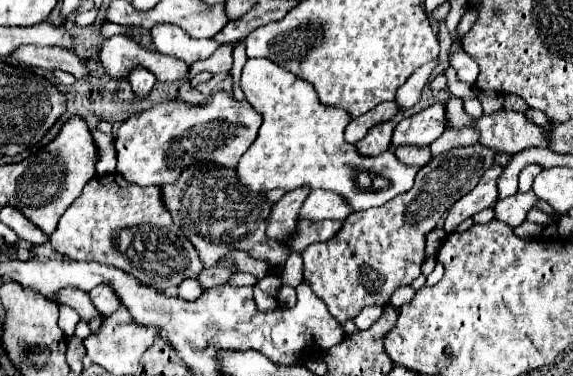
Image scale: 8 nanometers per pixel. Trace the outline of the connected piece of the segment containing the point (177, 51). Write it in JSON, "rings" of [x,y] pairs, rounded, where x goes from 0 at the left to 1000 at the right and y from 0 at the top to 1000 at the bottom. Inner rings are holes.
{"rings":[[[274,64],[264,80],[264,96],[277,138],[323,160],[326,170],[358,160],[382,128],[382,117],[372,104],[333,101],[326,85],[302,64]]]}

